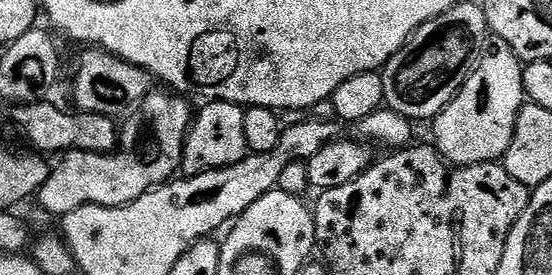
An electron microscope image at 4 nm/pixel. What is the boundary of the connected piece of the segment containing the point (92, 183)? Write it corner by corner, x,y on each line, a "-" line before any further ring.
153,90
148,97
123,121
122,131
118,136
118,148
107,156
99,156
93,152
66,152
59,157
57,164
51,165
48,177
38,193
38,201
53,218
70,214
70,210
78,210
78,206
97,204
98,206
122,206
142,198
151,188
158,188
168,183
177,175
180,159
184,153
184,143
188,137
188,129
192,127
194,108
189,101
179,94
168,90

